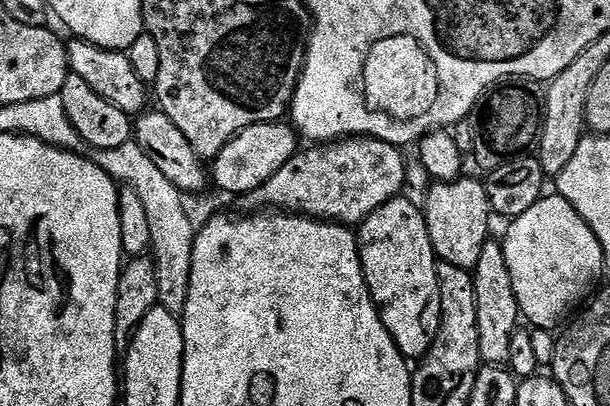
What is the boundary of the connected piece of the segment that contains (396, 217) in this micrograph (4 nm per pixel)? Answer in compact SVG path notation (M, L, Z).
M404 195L383 202L359 225L357 245L361 248L361 265L371 298L377 304L383 326L391 334L397 349L405 355L406 361L417 362L429 353L429 347L437 341L441 325L441 280L437 277L438 259L431 246L431 234L427 234L425 213L411 206Z

